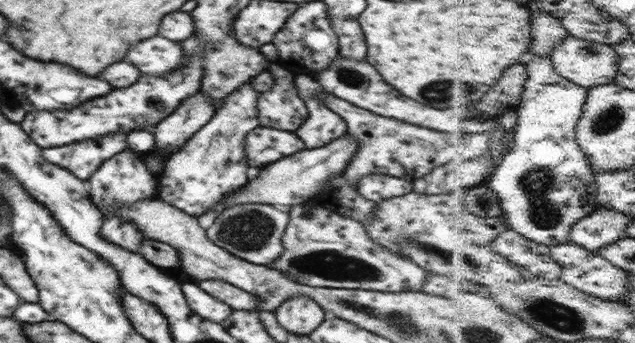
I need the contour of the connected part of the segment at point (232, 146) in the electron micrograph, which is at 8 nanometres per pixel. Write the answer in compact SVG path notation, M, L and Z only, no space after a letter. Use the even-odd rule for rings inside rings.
M252 80L240 86L234 93L228 95L220 108L217 108L212 119L204 124L182 146L182 151L166 157L163 174L158 178L157 197L155 199L165 201L176 206L180 211L198 218L204 213L213 211L221 201L231 193L247 184L252 170L248 165L247 156L244 155L244 143L247 133L259 126L257 99L259 93L253 88Z

